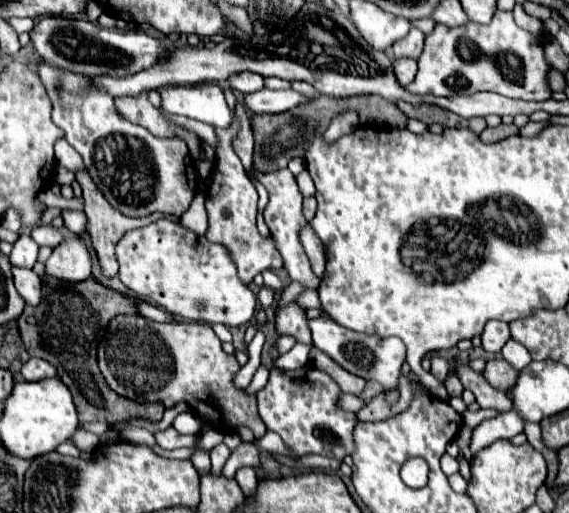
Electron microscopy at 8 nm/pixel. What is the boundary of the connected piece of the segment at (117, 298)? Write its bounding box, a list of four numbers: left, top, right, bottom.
[17,274,163,426]

